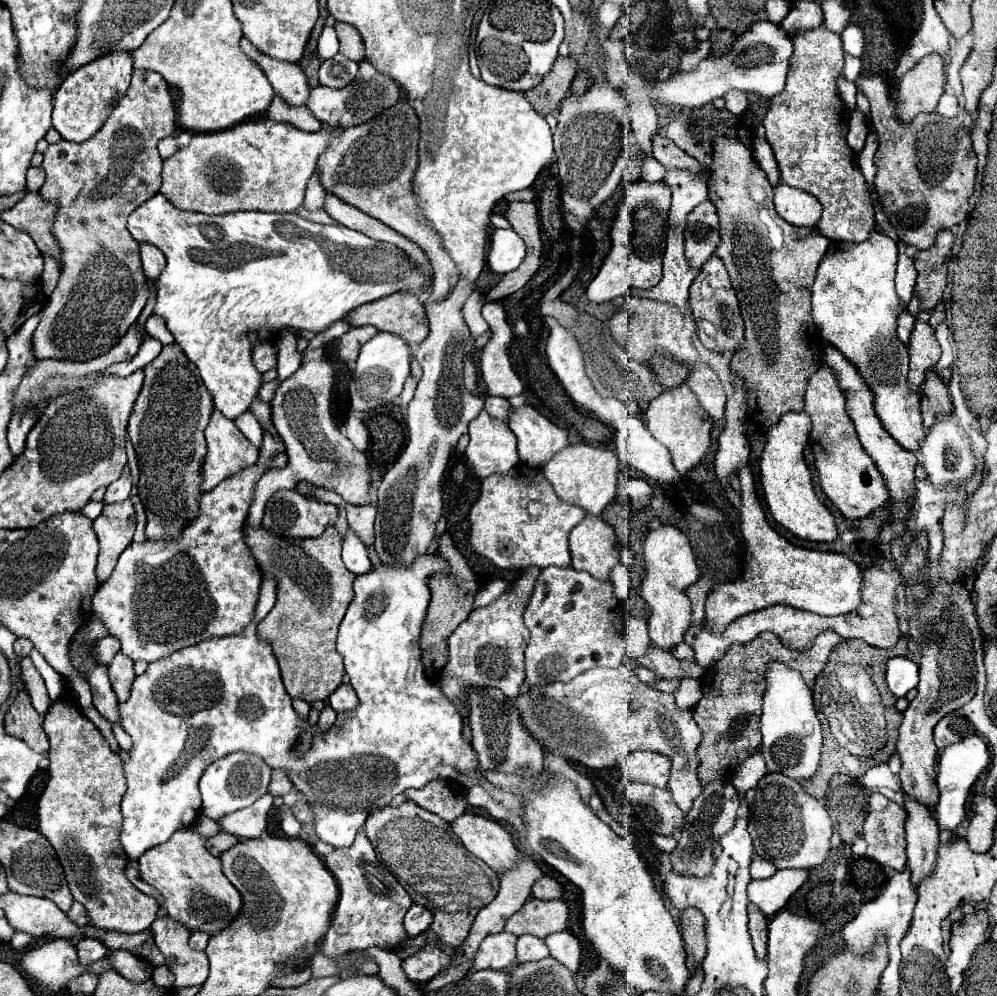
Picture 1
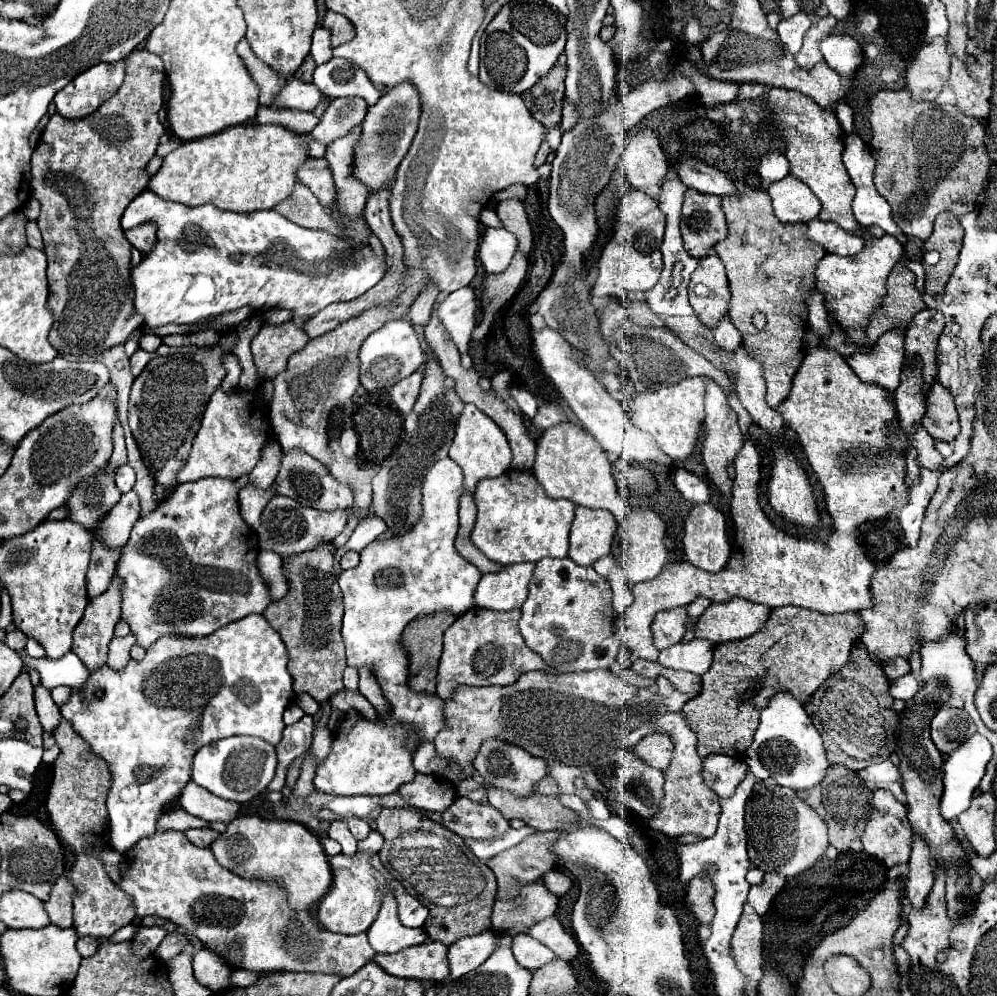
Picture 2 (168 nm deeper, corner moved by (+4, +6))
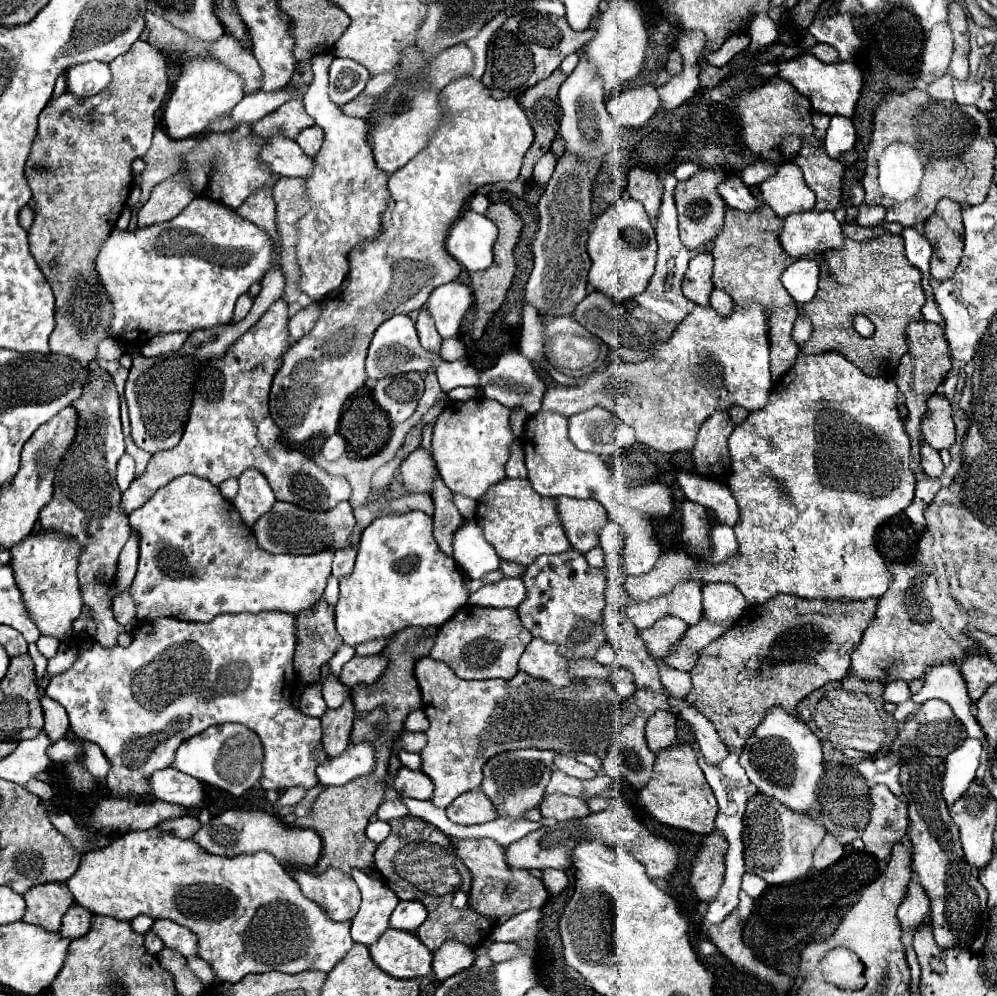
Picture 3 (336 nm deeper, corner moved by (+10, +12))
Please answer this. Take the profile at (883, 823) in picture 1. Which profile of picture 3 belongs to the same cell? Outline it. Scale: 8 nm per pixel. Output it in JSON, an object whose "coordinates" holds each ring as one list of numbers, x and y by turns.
{"coordinates":[[878,784,870,790,870,800,870,822,864,828,862,840,870,854,888,862,892,846,900,842,908,830,906,802,884,788,884,784]]}

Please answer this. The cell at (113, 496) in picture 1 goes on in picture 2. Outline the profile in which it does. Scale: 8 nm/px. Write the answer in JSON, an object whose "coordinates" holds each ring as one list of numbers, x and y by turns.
{"coordinates":[[128,464,122,466,122,468,118,468,118,472,116,472,116,476,114,476,114,484,116,484,116,488,118,488,120,492,130,492,132,486,134,486,134,482,136,482,134,470,132,470]]}

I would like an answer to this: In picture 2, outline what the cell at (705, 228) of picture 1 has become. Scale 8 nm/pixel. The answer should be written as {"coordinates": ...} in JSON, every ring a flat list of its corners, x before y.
{"coordinates":[[690,190,690,204,684,204,684,210,682,210,682,238,684,238,686,252,694,258,704,258,714,244,726,238,726,218,720,208,718,196]]}

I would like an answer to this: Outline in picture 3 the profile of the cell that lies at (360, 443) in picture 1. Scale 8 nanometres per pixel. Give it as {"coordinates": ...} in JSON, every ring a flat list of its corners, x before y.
{"coordinates":[[340,434,330,436,322,446,322,456,326,460,338,460,344,452,346,452,346,442,344,442,344,438]]}

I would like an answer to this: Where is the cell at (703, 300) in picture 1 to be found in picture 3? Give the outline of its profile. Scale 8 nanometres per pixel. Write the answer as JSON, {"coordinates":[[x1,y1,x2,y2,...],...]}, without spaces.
{"coordinates":[[700,252,696,254,686,270,686,276,682,280,682,292,686,298,692,302,706,306,710,300,710,292,714,290,712,284,712,266,714,258,710,252]]}

